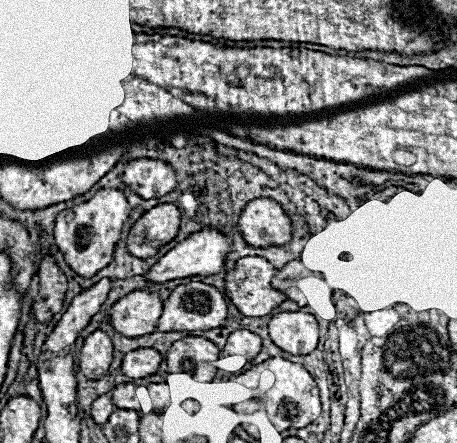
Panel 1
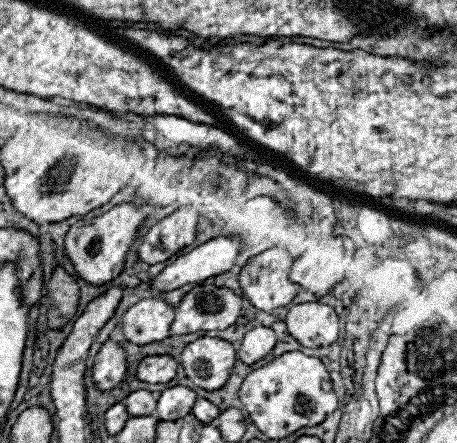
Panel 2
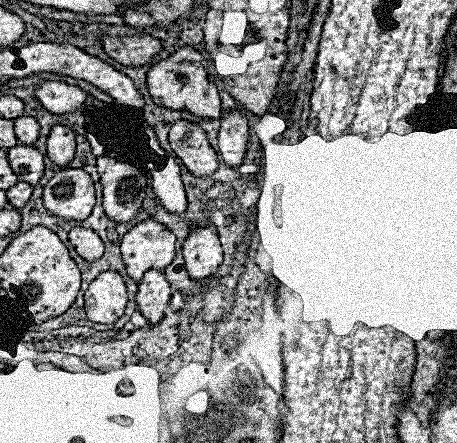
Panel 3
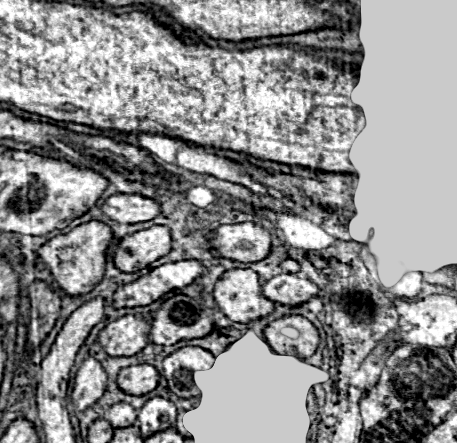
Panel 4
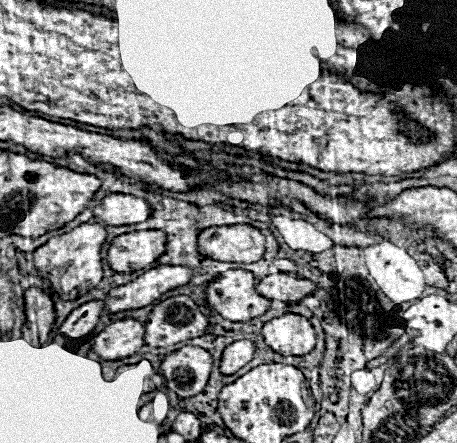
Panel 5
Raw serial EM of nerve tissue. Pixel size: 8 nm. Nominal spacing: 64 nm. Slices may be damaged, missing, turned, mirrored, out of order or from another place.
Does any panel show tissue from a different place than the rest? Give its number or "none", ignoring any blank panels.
none

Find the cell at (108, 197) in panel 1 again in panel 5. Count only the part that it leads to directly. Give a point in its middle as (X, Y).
(71, 263)

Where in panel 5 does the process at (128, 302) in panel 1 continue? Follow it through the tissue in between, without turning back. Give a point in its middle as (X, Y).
(120, 340)

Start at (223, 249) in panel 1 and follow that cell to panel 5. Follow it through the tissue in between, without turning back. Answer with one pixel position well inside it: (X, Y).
(139, 293)

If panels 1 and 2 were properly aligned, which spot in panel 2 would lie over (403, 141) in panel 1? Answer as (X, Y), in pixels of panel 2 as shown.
(390, 169)

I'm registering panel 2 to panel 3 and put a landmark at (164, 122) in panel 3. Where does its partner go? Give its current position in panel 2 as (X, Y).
(133, 269)

